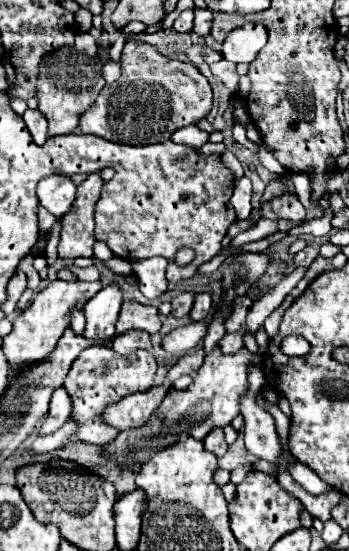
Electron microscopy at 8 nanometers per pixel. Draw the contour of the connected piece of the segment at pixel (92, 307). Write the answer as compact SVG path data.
M110 284L102 288L84 306L84 316L86 316L84 336L90 340L102 340L106 346L110 346L116 336L114 324L118 320L120 306L122 306L122 292L118 290L118 286Z

